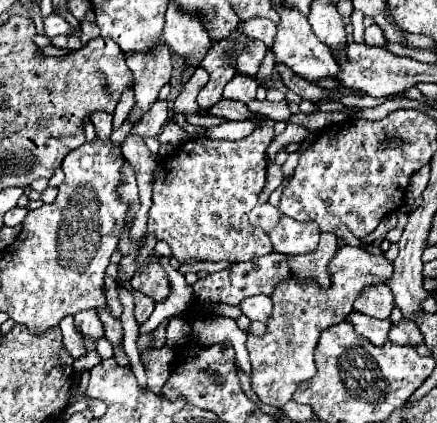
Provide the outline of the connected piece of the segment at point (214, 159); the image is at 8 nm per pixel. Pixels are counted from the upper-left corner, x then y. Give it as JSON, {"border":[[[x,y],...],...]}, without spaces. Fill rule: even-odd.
{"border":[[[264,126],[254,130],[242,140],[210,140],[194,138],[180,144],[172,156],[160,160],[154,176],[154,198],[148,218],[148,234],[156,234],[158,240],[170,244],[174,258],[186,262],[190,258],[204,262],[250,262],[254,258],[266,256],[272,252],[272,242],[264,230],[252,226],[248,212],[258,204],[258,194],[266,184],[266,146],[274,138],[274,128]]]}

